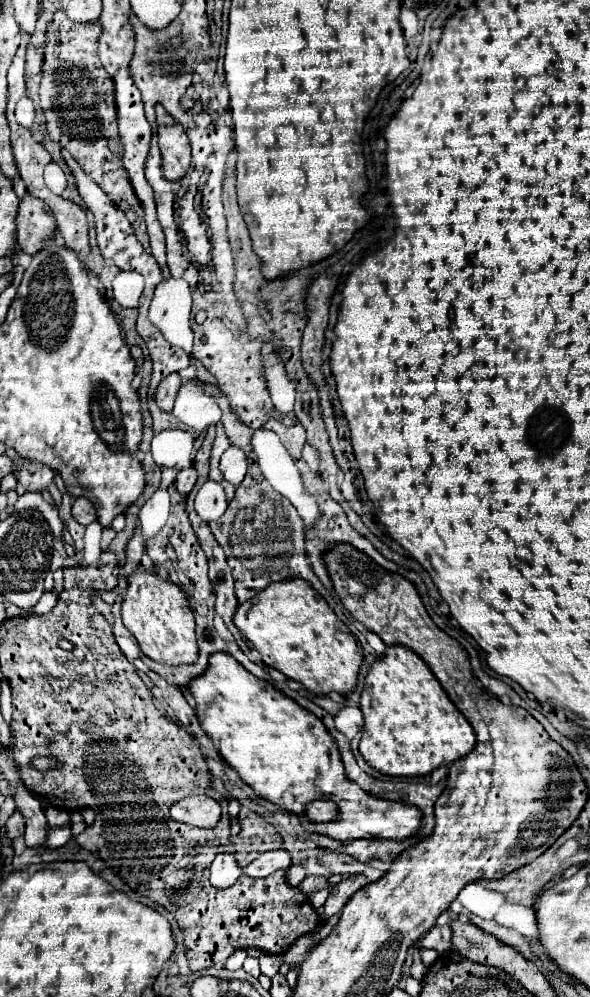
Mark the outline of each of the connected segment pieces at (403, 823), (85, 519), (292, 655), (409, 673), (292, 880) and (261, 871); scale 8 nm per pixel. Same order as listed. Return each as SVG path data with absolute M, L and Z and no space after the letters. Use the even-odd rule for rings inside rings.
M228 653L212 655L204 675L192 679L188 689L196 701L194 711L198 723L212 739L214 747L218 745L222 759L236 769L258 797L276 803L284 811L296 813L308 833L352 841L360 837L404 839L418 831L422 819L418 807L378 799L350 781L344 773L338 745L324 723L272 683L248 673ZM320 797L332 797L338 805L338 817L332 823L308 823L308 817L300 815L306 803Z
M80 497L80 499L76 499L74 505L72 505L72 515L74 515L74 519L76 519L78 523L90 525L90 523L96 519L96 509L92 507L92 503L90 503L88 499Z
M286 579L270 583L264 591L238 605L234 625L254 645L268 667L300 681L308 691L318 695L328 695L332 691L348 695L356 689L362 665L362 653L358 661L358 643L308 581Z
M388 645L384 655L380 655L370 667L364 679L364 691L360 697L360 709L364 713L364 731L360 739L360 753L374 769L384 775L394 777L418 777L428 775L442 765L450 765L452 761L468 755L476 745L476 733L466 721L466 717L454 707L438 679L430 667L416 655L412 649L404 645Z
M292 865L288 871L286 871L286 879L292 887L298 887L302 883L302 879L306 877L306 871L302 865Z
M276 849L276 851L262 853L258 859L254 859L244 869L244 873L250 877L268 877L270 873L274 873L278 869L288 869L290 865L292 865L290 853L286 849Z

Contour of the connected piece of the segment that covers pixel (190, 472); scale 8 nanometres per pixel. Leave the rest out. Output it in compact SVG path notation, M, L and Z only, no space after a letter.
M194 467L182 469L182 471L178 473L178 477L176 477L176 489L178 489L182 495L188 495L188 493L192 491L196 479L198 479L198 473L196 473Z

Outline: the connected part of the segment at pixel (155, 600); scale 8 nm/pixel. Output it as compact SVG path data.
M136 567L128 577L126 595L122 597L122 621L128 631L134 633L144 655L154 661L166 665L184 665L194 663L198 659L198 643L194 635L194 615L188 607L188 599L180 587L156 571L146 571L144 567Z

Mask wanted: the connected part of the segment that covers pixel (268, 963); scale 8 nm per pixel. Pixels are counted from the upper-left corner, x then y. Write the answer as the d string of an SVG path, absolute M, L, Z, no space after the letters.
M266 955L260 957L260 971L262 971L262 975L274 977L278 973L278 969L280 969L280 965L272 957L266 957Z

